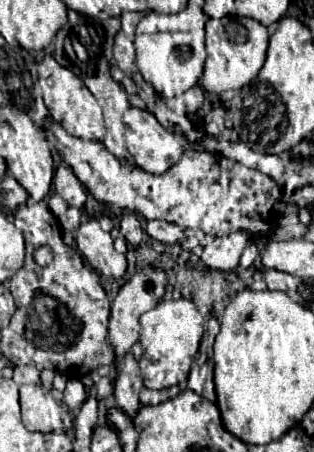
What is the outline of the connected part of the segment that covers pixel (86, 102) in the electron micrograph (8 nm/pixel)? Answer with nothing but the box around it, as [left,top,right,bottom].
[39,56,105,142]

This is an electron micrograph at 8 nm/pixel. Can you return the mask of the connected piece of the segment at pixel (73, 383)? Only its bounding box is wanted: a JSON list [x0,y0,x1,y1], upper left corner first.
[63,380,87,408]

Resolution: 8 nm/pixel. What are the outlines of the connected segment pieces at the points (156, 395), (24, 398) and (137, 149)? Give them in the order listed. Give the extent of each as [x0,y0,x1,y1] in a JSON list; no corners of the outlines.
[[139,388,165,404],[19,386,73,434],[123,106,181,174]]

